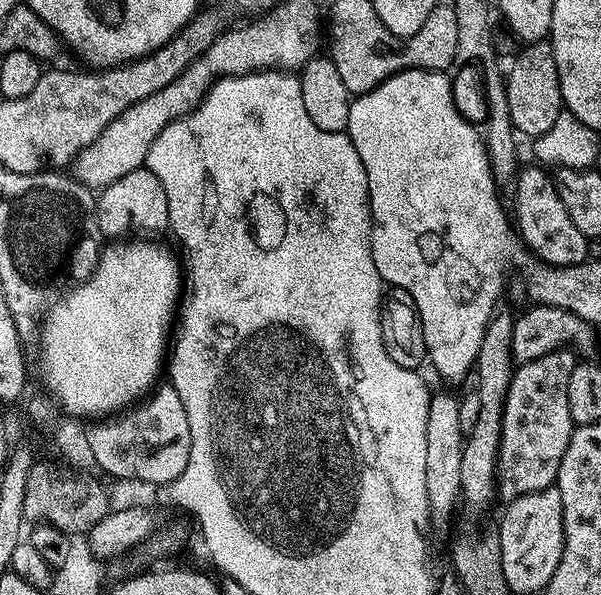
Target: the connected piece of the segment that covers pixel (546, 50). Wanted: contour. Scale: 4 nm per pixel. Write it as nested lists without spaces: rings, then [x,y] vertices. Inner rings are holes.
[[[549,42],[528,43],[521,49],[523,51],[515,57],[510,72],[505,72],[504,75],[508,113],[519,136],[537,137],[552,129],[556,125],[558,115],[564,111],[560,79],[556,69],[556,57]]]

